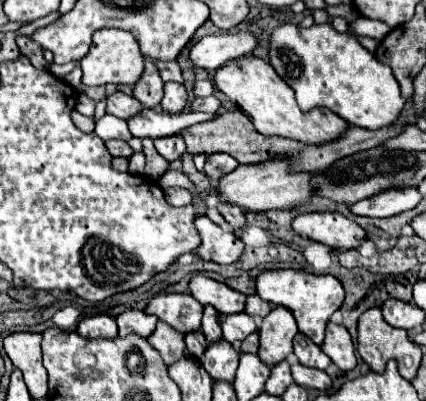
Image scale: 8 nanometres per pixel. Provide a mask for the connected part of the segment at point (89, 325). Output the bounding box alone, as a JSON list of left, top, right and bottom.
[76,316,118,338]

